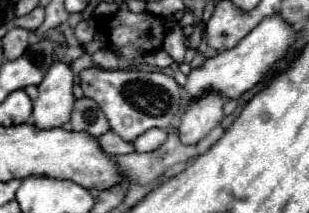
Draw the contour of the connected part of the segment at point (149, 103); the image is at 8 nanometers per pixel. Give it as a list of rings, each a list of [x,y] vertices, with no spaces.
[[[85,68],[79,74],[79,86],[83,88],[83,96],[99,104],[111,130],[125,142],[133,142],[139,134],[151,128],[171,128],[179,116],[183,102],[183,88],[175,82],[175,78],[163,72],[145,72],[135,68],[133,70]]]

